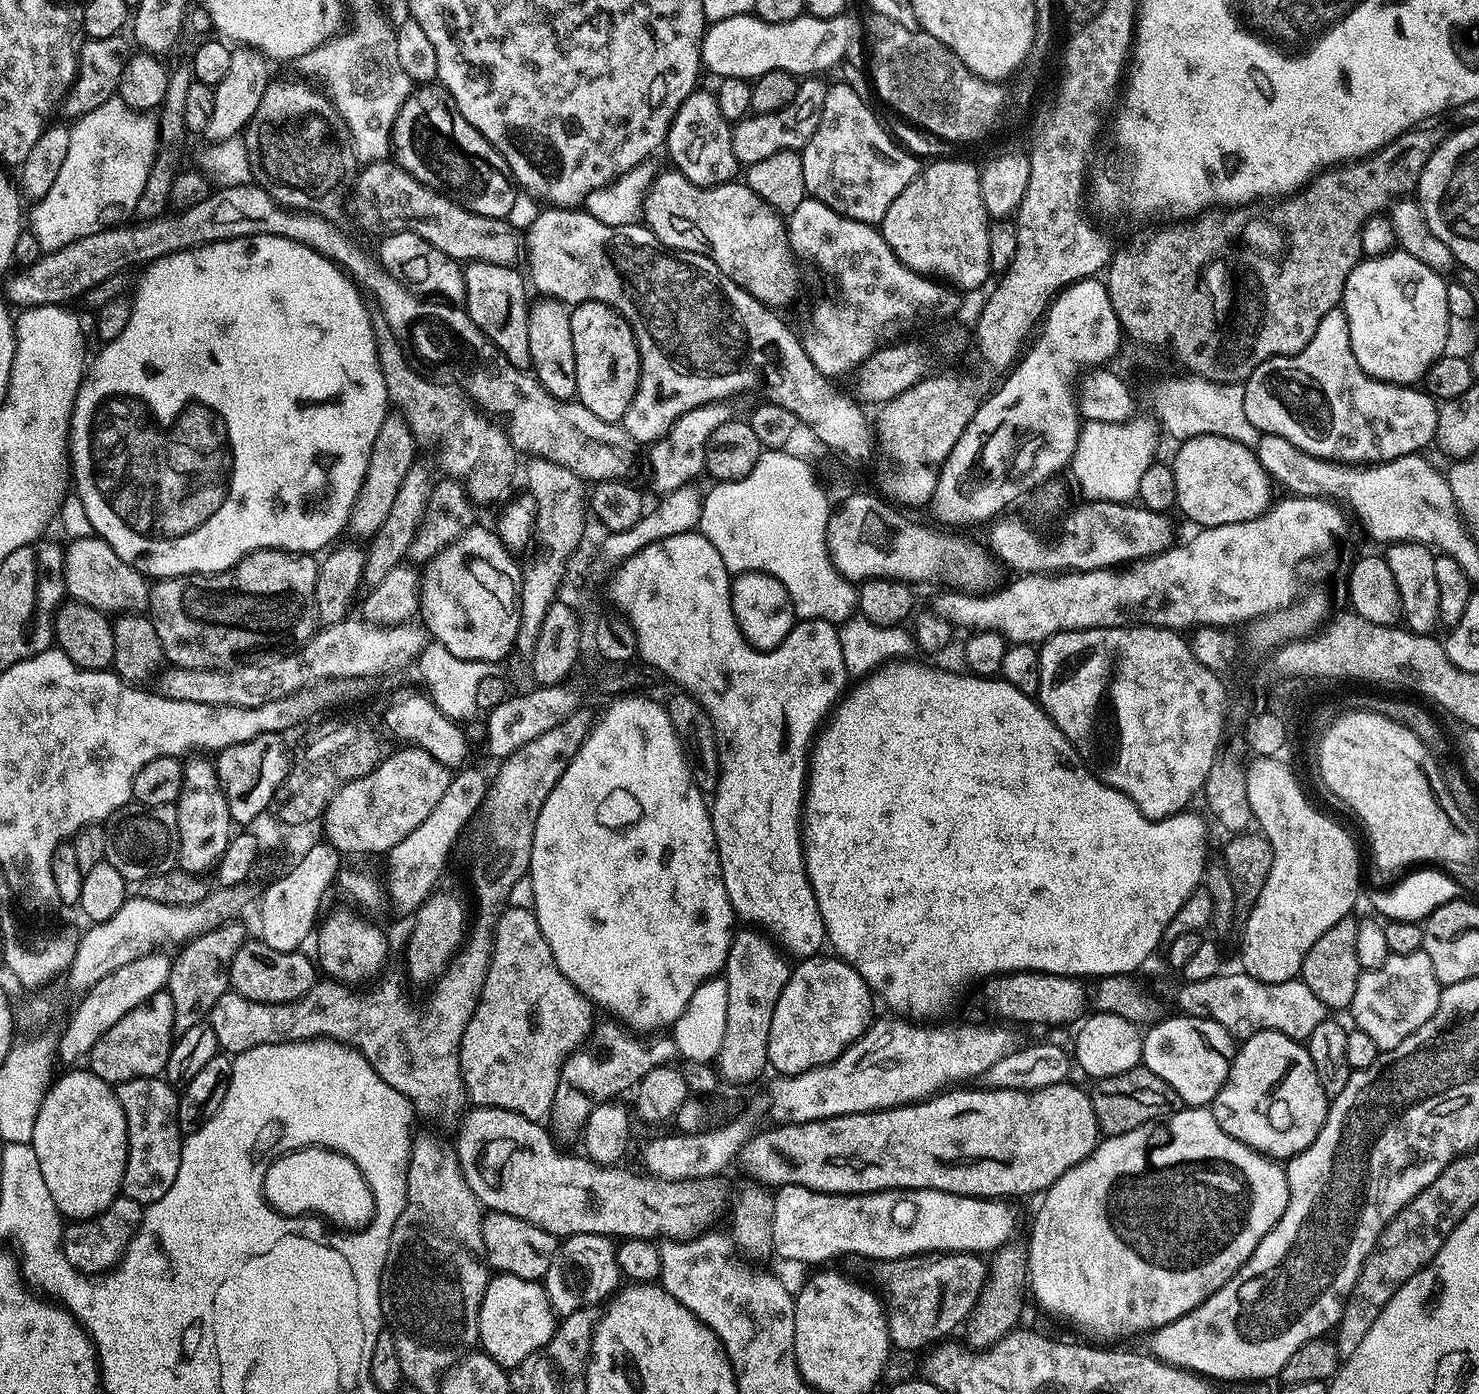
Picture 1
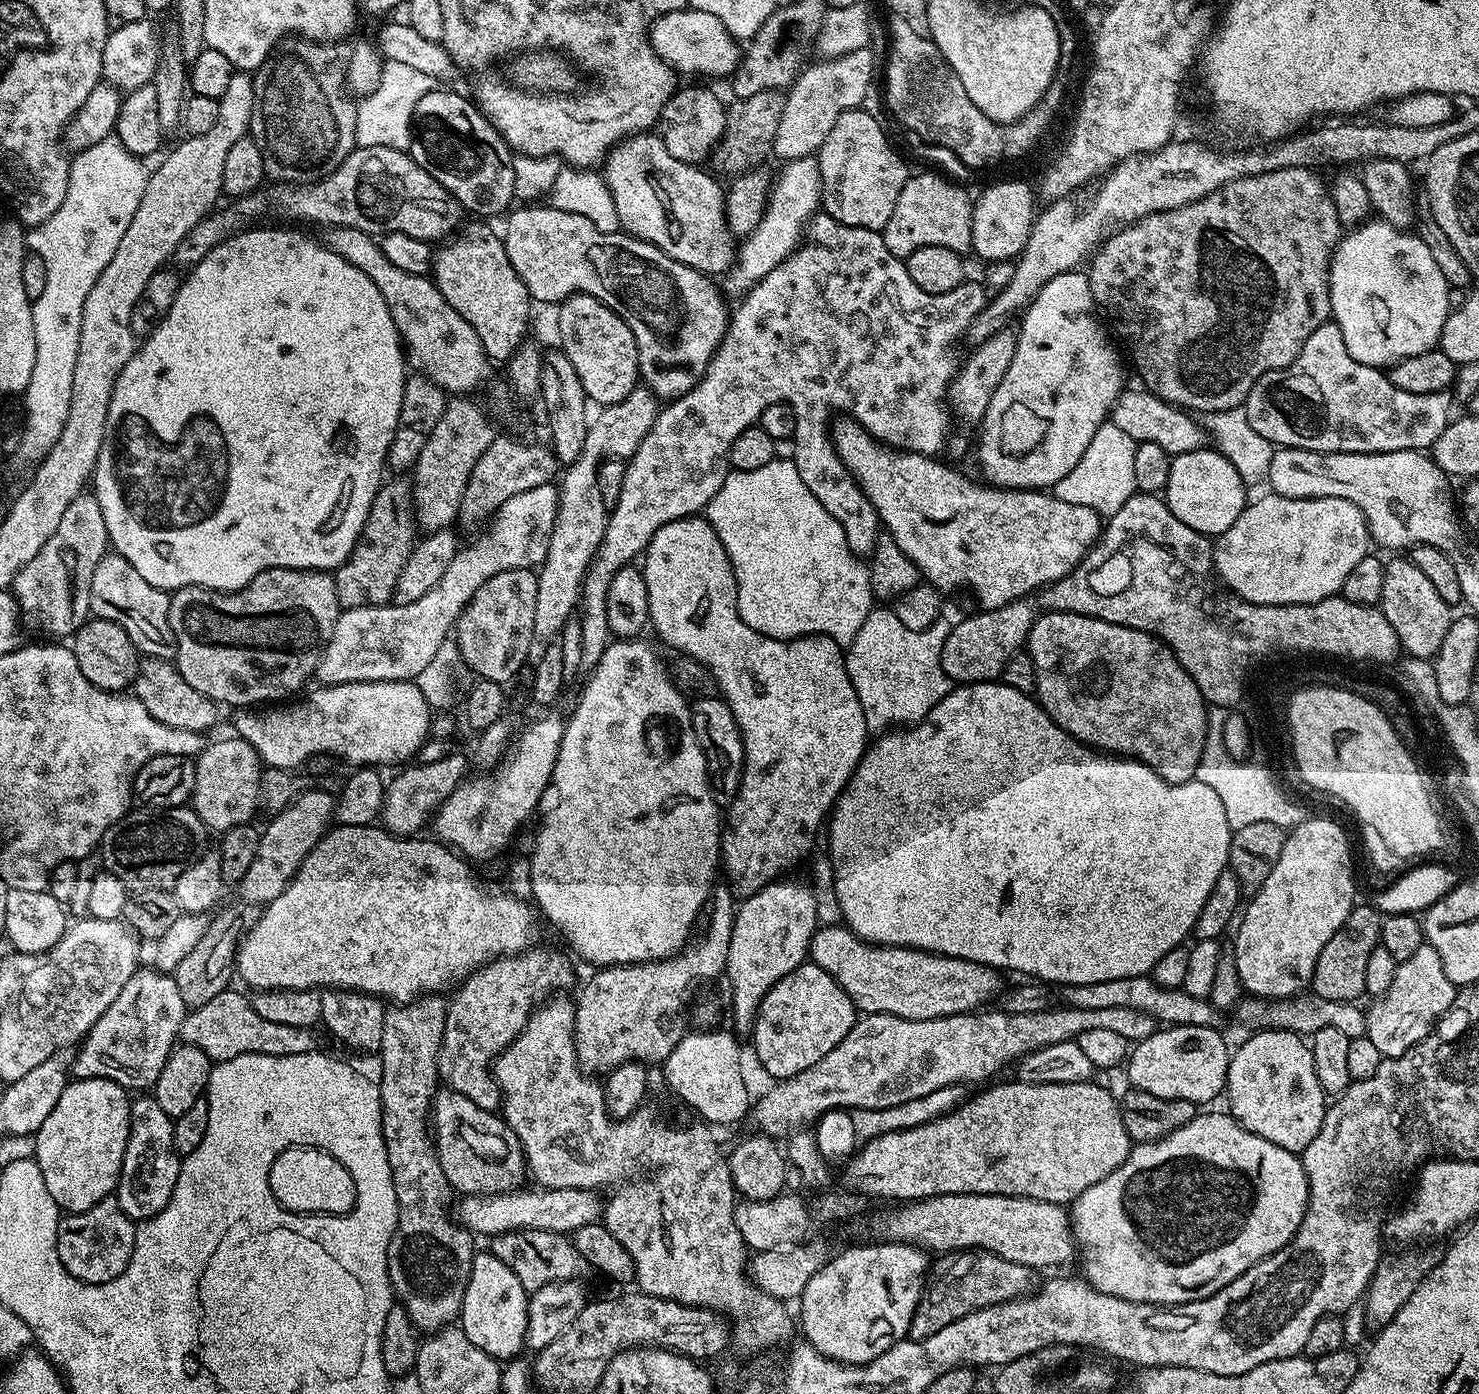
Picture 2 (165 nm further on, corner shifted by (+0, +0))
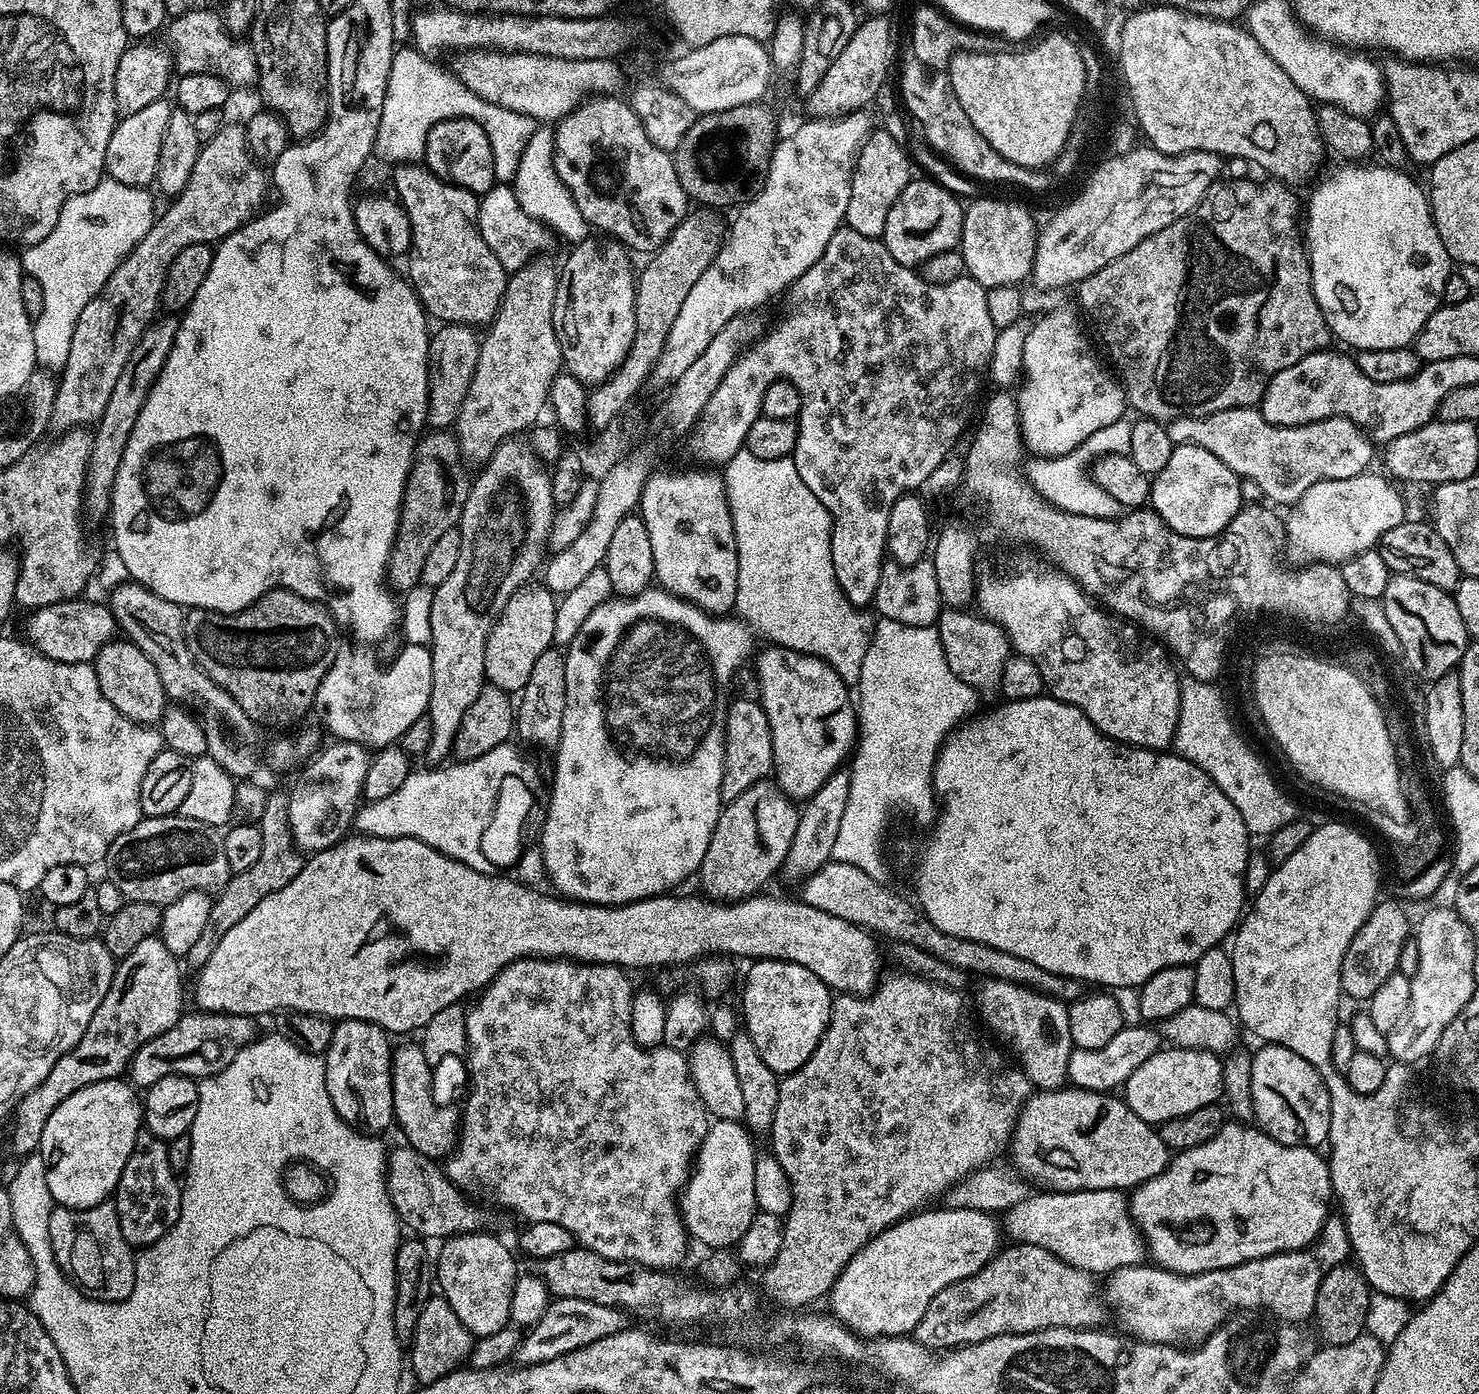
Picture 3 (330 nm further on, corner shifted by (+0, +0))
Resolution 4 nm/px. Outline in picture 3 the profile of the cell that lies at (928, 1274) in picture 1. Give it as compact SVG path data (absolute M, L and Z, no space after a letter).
M1019 1242L1011 1246L1013 1248L1005 1247L978 1274L946 1286L946 1290L942 1290L932 1299L914 1333L915 1340L923 1348L951 1350L1015 1332L1037 1332L1043 1328L1092 1330L1103 1325L1100 1323L1104 1316L1106 1320L1106 1305L1098 1291L1098 1284L1096 1288L1092 1281L1095 1280L1093 1273L1062 1262L1062 1258L1050 1254L1050 1250L1042 1250L1042 1246Z

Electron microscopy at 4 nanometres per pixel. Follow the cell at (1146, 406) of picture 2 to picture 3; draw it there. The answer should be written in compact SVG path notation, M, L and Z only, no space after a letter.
M1253 406L1218 410L1205 416L1183 416L1167 421L1166 427L1174 445L1189 444L1210 450L1218 462L1226 462L1241 480L1254 481L1259 491L1273 500L1273 505L1297 504L1314 482L1354 478L1373 467L1374 442L1367 432L1344 416L1287 428L1266 422L1259 407Z

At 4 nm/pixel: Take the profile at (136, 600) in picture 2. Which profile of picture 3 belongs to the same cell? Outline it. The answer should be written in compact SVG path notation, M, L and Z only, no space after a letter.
M125 582L111 589L110 607L119 631L127 639L136 644L154 662L158 670L158 678L162 678L164 695L169 701L183 706L195 714L204 726L207 734L207 755L226 770L237 781L244 782L260 768L260 732L261 729L222 690L222 686L215 684L207 674L196 664L191 650L184 637L185 609L174 602L166 602L166 598L158 598L143 584Z

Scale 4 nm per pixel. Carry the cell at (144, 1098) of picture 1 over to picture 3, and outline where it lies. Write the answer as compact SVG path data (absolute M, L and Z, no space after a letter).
M140 1131L114 1193L122 1238L126 1238L126 1242L136 1250L158 1242L158 1238L162 1238L162 1234L166 1234L170 1226L178 1222L181 1191L182 1184L178 1174L170 1166L168 1144L150 1131Z

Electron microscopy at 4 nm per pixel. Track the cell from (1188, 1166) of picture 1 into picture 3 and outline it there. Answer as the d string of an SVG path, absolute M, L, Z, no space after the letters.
M1225 1122L1218 1134L1210 1142L1204 1142L1202 1146L1194 1146L1185 1152L1177 1152L1169 1159L1168 1169L1146 1182L1142 1182L1130 1192L1130 1211L1132 1221L1136 1223L1136 1229L1144 1238L1144 1246L1147 1255L1153 1265L1176 1272L1180 1276L1193 1276L1210 1270L1222 1270L1233 1268L1239 1264L1245 1264L1251 1260L1261 1260L1267 1256L1276 1256L1279 1252L1299 1252L1315 1244L1317 1236L1324 1229L1324 1221L1330 1215L1330 1209L1334 1204L1332 1191L1332 1179L1328 1169L1327 1159L1314 1148L1302 1146L1286 1146L1276 1140L1270 1139L1259 1127L1249 1126L1244 1122Z

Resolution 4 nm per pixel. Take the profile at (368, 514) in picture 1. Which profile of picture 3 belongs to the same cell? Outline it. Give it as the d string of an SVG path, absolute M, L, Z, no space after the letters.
M445 323L430 336L430 387L428 389L428 424L436 430L448 430L455 425L462 404L470 390L478 360L481 337L470 324Z

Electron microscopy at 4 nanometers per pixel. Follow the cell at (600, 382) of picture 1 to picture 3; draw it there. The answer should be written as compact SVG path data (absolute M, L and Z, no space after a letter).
M592 234L589 235L587 240L580 241L571 249L572 253L564 260L564 268L559 269L558 279L556 282L556 301L554 302L554 318L558 325L560 333L560 349L564 355L563 367L566 369L567 375L578 378L585 386L600 385L604 381L610 379L615 371L618 370L623 360L630 352L631 343L634 342L635 336L635 304L636 304L636 287L637 287L637 273L633 270L632 273L632 260L629 249L625 248L619 240L607 234Z

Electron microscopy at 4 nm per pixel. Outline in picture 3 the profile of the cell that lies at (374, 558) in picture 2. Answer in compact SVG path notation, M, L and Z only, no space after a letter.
M432 430L421 439L408 475L404 501L400 507L400 526L388 559L386 580L397 593L407 594L420 584L422 568L426 566L430 550L438 538L442 538L442 534L459 525L470 487L467 467L469 465L460 452L460 443L451 431Z

